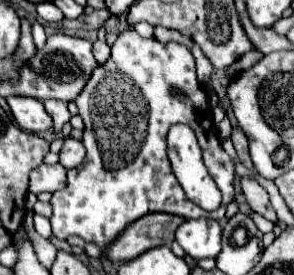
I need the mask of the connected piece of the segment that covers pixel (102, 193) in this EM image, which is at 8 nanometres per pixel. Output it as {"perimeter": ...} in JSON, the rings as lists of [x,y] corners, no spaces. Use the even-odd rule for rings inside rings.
{"perimeter":[[[133,28],[121,32],[111,46],[109,60],[93,68],[89,82],[75,100],[79,116],[85,122],[81,142],[87,156],[83,166],[67,172],[67,186],[53,192],[53,236],[65,240],[75,234],[85,242],[95,242],[105,248],[131,222],[149,212],[223,220],[227,204],[235,196],[235,162],[221,148],[221,140],[209,118],[207,98],[195,100],[191,94],[199,90],[205,92],[195,76],[195,60],[189,48],[177,42],[163,44],[155,38],[145,40]],[[171,90],[179,90],[181,94],[173,94]],[[177,122],[189,124],[195,130],[205,166],[223,192],[223,202],[215,212],[193,206],[171,172],[165,138],[171,124]],[[137,160],[145,160],[143,164],[147,166],[139,166]]]}

